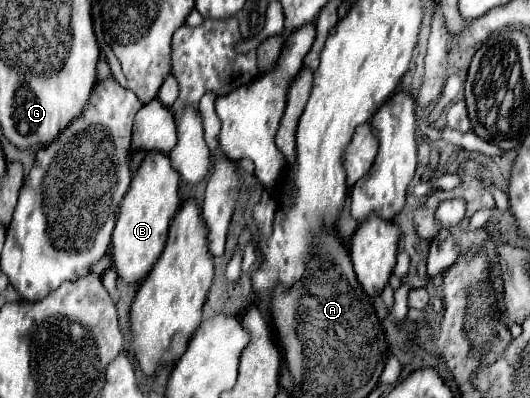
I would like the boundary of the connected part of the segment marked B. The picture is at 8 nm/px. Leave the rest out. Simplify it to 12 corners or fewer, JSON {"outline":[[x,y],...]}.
{"outline":[[148,152],[120,202],[112,262],[126,284],[160,258],[178,172]]}

